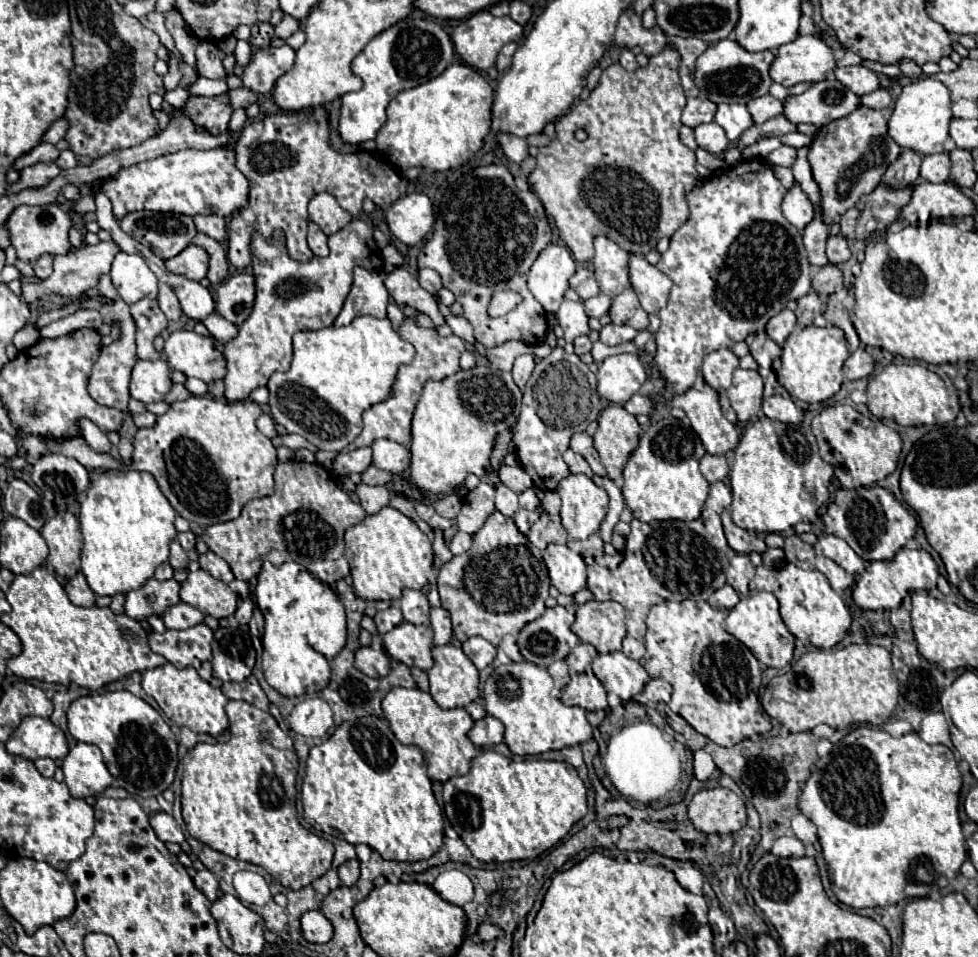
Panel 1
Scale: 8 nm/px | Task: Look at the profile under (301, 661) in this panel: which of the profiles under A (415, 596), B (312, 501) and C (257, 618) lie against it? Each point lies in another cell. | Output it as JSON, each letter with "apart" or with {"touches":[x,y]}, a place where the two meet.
{"A":"apart","B":{"touches":[311,572]},"C":{"touches":[262,617]}}

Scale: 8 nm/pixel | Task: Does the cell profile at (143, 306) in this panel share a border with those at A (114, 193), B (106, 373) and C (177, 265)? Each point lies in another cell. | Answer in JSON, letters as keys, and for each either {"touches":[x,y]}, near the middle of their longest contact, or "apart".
{"A":"apart","B":{"touches":[135,330]},"C":"apart"}

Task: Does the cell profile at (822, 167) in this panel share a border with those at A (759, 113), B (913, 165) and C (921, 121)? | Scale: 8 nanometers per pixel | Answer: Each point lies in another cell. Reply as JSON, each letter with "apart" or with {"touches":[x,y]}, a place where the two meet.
{"A":"apart","B":{"touches":[888,166]},"C":{"touches":[888,133]}}

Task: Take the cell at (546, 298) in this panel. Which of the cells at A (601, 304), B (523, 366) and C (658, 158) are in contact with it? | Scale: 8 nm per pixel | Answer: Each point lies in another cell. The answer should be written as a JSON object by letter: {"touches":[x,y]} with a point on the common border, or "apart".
{"A":"apart","B":"apart","C":{"touches":[569,250]}}

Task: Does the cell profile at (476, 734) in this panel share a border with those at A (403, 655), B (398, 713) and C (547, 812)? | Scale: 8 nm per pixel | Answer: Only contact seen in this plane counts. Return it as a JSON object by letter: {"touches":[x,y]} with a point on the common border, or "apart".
{"A":"apart","B":{"touches":[470,739]},"C":{"touches":[486,748]}}

